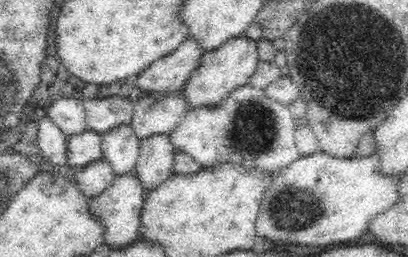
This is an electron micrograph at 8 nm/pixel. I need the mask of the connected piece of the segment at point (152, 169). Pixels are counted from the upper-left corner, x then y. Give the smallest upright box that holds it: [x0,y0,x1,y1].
[134,136,174,198]

